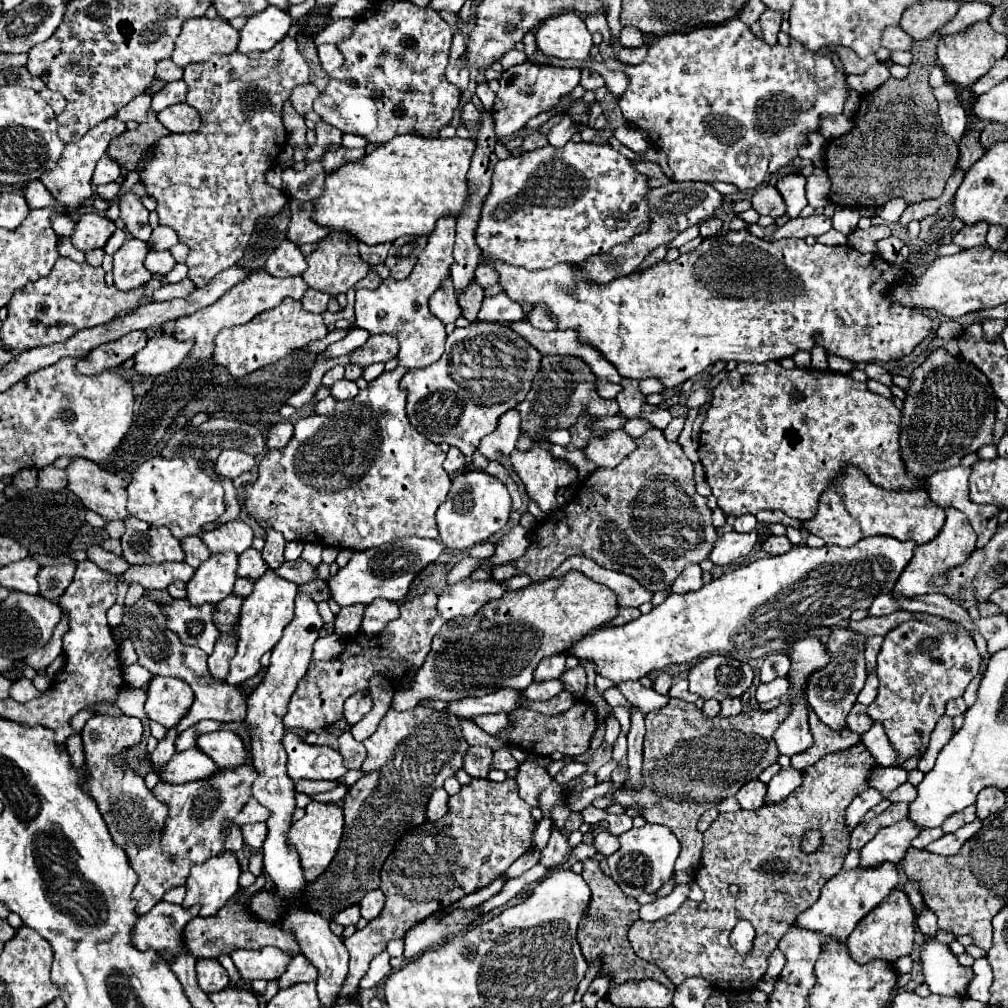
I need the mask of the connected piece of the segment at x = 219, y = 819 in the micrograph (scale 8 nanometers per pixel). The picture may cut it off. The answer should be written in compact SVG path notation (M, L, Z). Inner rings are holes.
M247 723L239 725L237 735L241 737L245 751L249 753L243 765L233 769L219 767L211 777L189 781L183 785L171 785L171 783L159 781L151 789L151 793L169 807L169 815L161 833L161 843L163 843L163 853L171 861L191 861L191 865L201 865L209 857L223 851L225 837L229 833L229 827L233 825L233 817L249 801L251 785L257 777L257 769L251 757L251 729L247 727Z

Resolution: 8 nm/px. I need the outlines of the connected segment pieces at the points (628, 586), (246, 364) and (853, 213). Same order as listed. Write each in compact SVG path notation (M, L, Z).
M585 555L567 557L563 561L563 565L553 575L561 577L569 569L577 569L577 571L585 573L589 579L593 579L601 585L607 585L617 595L617 603L621 607L639 607L639 605L651 601L651 597L653 597L645 587L641 587L637 581L633 581L633 577L627 577L627 575L617 573L617 571L603 569L593 559L587 559Z
M285 299L275 309L267 309L253 317L253 321L245 325L237 325L233 329L223 329L215 337L215 353L213 363L223 365L233 377L245 377L257 369L267 367L289 355L295 349L307 347L309 343L323 339L327 335L327 327L321 315L313 315L303 309L301 301Z
M835 207L835 215L833 215L833 229L839 229L841 233L849 235L859 221L859 211L853 207Z

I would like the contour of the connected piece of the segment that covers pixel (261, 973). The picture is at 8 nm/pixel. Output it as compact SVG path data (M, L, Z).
M261 947L261 949L235 949L231 959L243 979L243 983L251 983L255 979L271 981L285 973L289 965L287 953L277 947Z

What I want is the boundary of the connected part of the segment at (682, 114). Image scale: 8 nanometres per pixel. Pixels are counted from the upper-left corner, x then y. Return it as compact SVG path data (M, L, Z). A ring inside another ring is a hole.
M733 17L733 19L729 19L725 23L719 23L719 25L709 25L709 27L695 29L691 33L669 33L669 35L663 35L657 43L649 45L647 57L645 57L645 61L641 65L627 65L627 63L621 63L619 59L613 59L613 57L603 59L603 65L607 69L613 69L613 71L623 71L629 77L629 87L619 99L619 107L623 111L623 117L631 125L643 129L647 133L647 137L661 151L665 151L665 155L669 157L669 167L673 171L673 179L675 181L707 181L707 183L723 181L723 183L737 185L741 191L761 185L765 181L765 177L769 177L777 169L781 169L787 163L791 163L795 153L799 151L799 147L807 143L807 135L819 129L821 119L827 113L831 113L831 115L833 113L843 113L845 101L851 95L851 87L847 85L845 75L839 69L833 67L829 55L817 55L817 53L811 55L803 45L789 45L789 47L775 45L775 47L769 47L761 37L751 33L751 29L745 23L741 23L737 17Z

